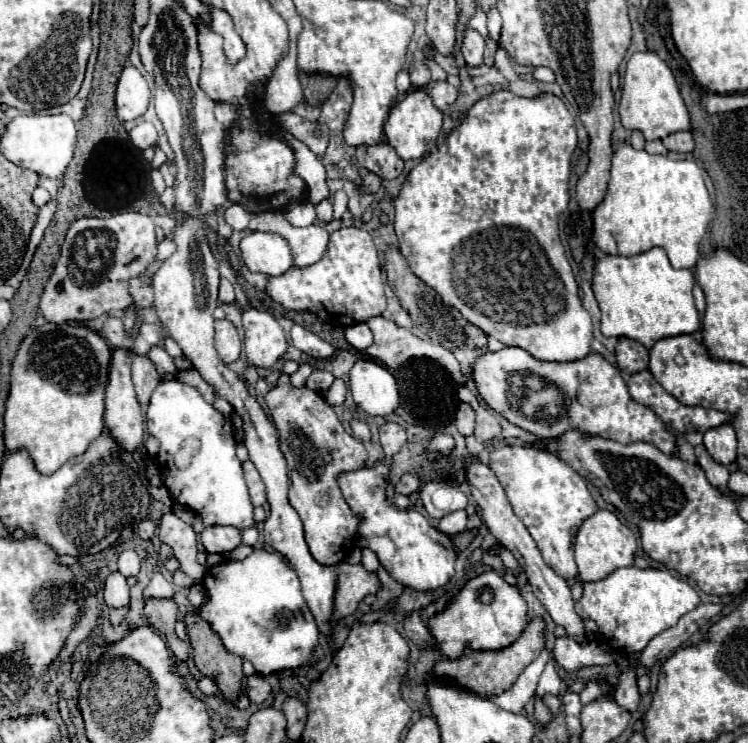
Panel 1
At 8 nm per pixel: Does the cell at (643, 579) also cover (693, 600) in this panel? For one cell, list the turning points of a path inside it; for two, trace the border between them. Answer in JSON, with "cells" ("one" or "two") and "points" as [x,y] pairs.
{"cells":"one","points":[[668,591]]}

